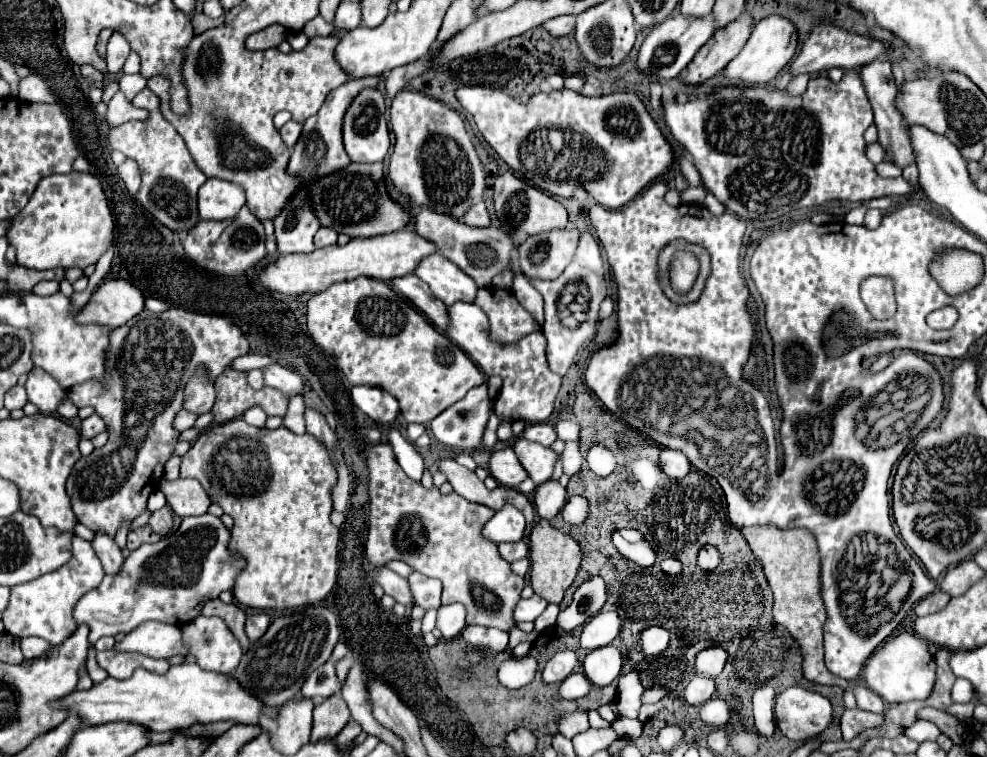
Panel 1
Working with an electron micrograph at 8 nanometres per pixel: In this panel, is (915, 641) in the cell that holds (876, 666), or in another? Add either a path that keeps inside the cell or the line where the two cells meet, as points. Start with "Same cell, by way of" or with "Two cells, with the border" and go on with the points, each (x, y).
Same cell, by way of (893, 656)

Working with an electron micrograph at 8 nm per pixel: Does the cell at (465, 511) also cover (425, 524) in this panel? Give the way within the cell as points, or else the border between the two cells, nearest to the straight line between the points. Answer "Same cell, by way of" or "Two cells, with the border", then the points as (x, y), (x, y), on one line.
Same cell, by way of (447, 522)

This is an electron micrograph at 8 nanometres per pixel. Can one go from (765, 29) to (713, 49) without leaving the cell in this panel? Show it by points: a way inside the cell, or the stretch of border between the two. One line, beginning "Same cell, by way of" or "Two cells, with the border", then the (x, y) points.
Two cells, with the border (723, 71), (729, 64), (729, 61), (734, 59), (745, 46), (751, 31), (754, 29), (756, 20)

